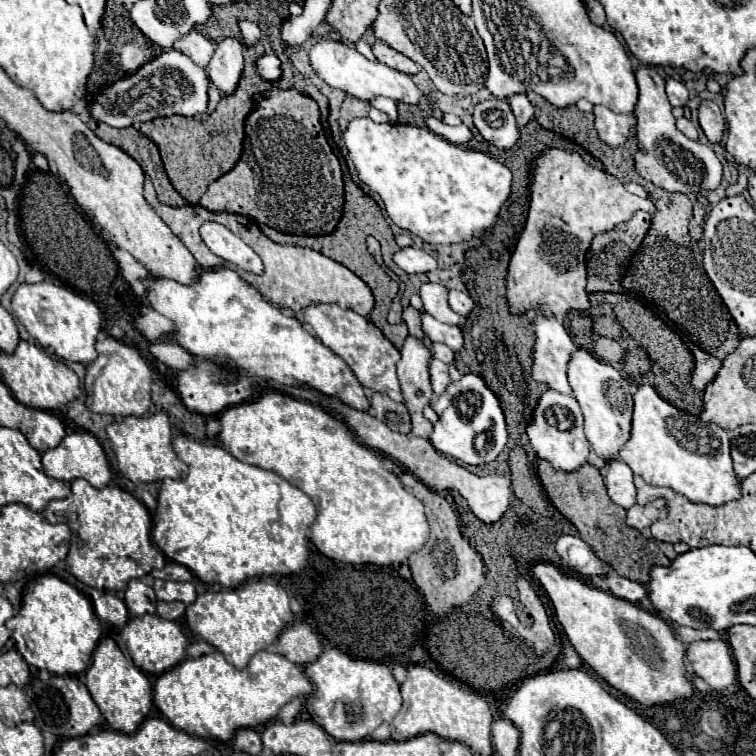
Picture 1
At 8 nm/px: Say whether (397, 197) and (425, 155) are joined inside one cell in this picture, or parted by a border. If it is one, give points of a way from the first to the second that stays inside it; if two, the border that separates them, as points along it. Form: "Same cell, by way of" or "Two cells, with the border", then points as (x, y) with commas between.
Same cell, by way of (390, 185), (400, 153)

